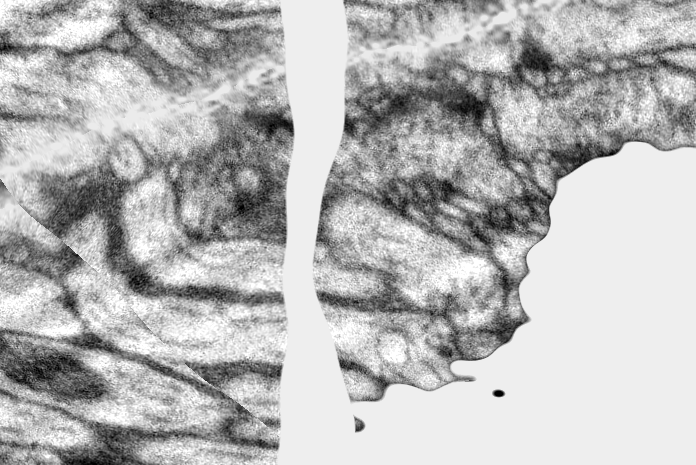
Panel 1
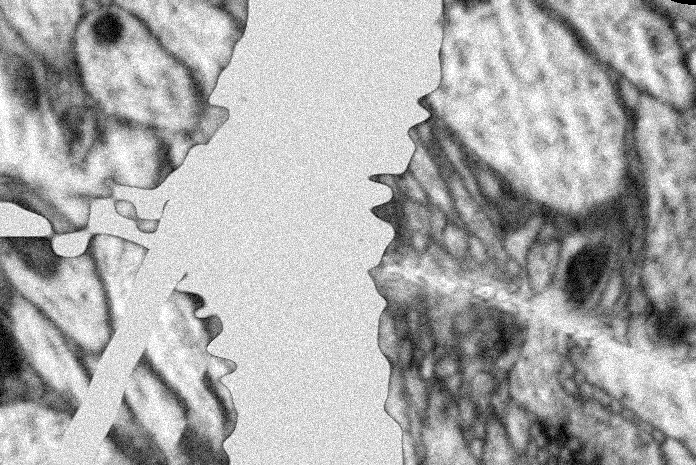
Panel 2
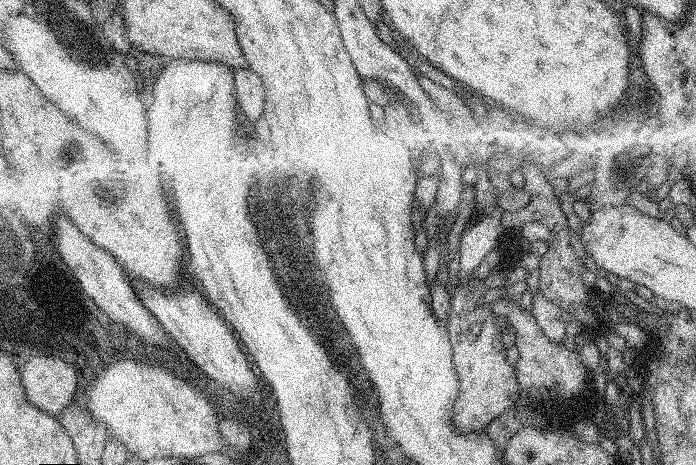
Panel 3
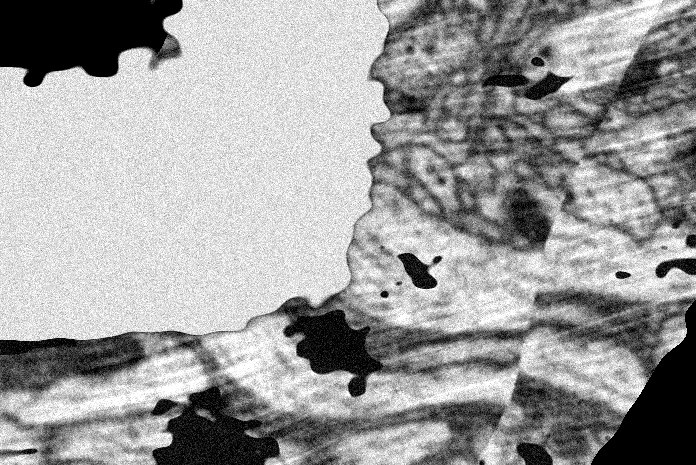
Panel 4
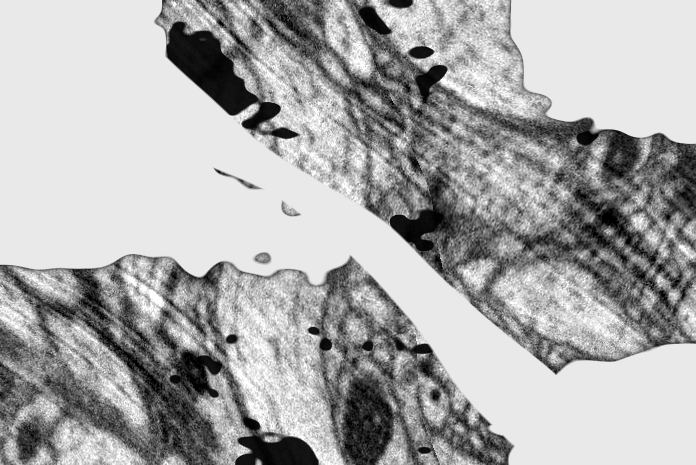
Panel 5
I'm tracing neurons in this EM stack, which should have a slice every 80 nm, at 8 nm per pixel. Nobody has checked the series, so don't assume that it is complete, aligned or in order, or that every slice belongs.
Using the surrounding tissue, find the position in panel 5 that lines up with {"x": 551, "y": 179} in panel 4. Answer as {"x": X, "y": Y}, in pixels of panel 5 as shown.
{"x": 406, "y": 442}

